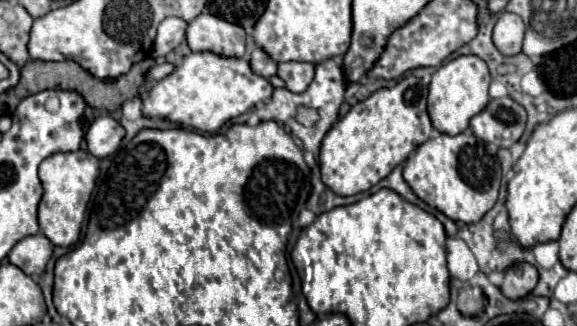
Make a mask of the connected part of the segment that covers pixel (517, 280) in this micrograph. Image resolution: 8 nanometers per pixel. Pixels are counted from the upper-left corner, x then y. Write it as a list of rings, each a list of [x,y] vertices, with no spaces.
[[[524,262],[524,264],[508,270],[508,274],[504,274],[504,282],[502,282],[500,290],[510,300],[520,300],[520,298],[526,298],[534,290],[536,284],[538,284],[536,268],[532,264]]]

